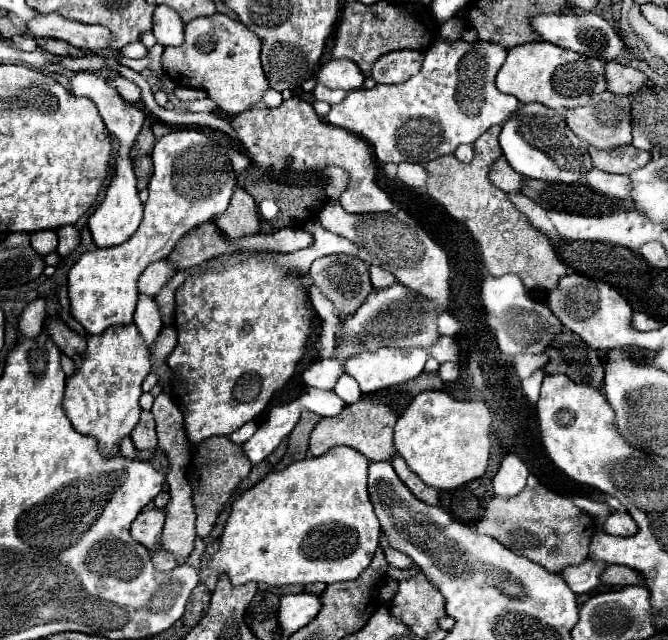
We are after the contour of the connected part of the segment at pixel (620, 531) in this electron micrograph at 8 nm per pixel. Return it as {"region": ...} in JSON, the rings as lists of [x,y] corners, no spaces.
{"region":[[[622,510],[622,512],[610,512],[602,530],[606,534],[614,534],[614,536],[634,536],[638,532],[638,526],[630,518],[630,514],[626,510]]]}

